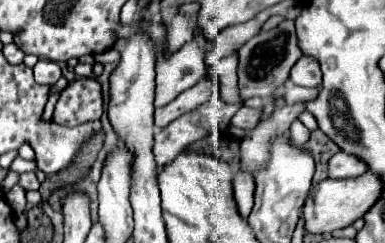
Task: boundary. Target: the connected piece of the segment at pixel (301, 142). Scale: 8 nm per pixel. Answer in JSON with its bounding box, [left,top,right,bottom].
[289,120,311,148]

